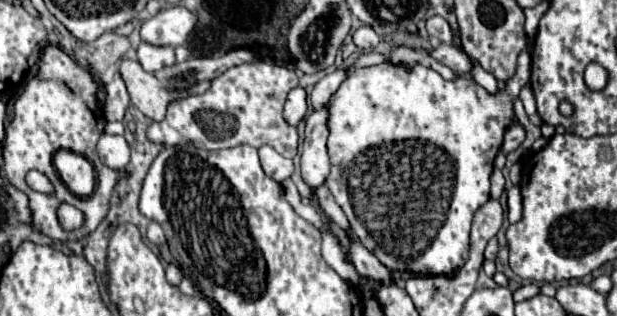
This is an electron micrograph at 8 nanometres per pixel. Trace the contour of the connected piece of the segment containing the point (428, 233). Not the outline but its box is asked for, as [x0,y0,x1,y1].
[325,51,531,275]

